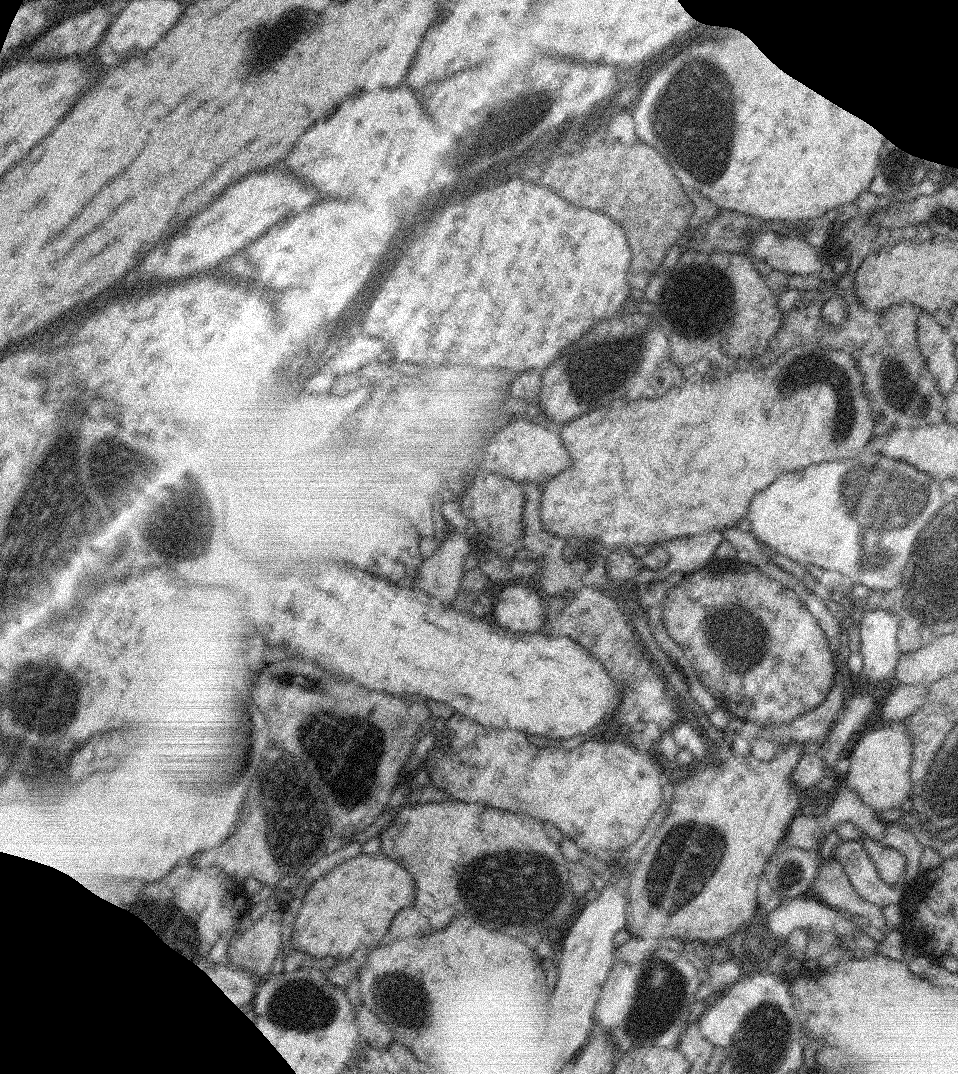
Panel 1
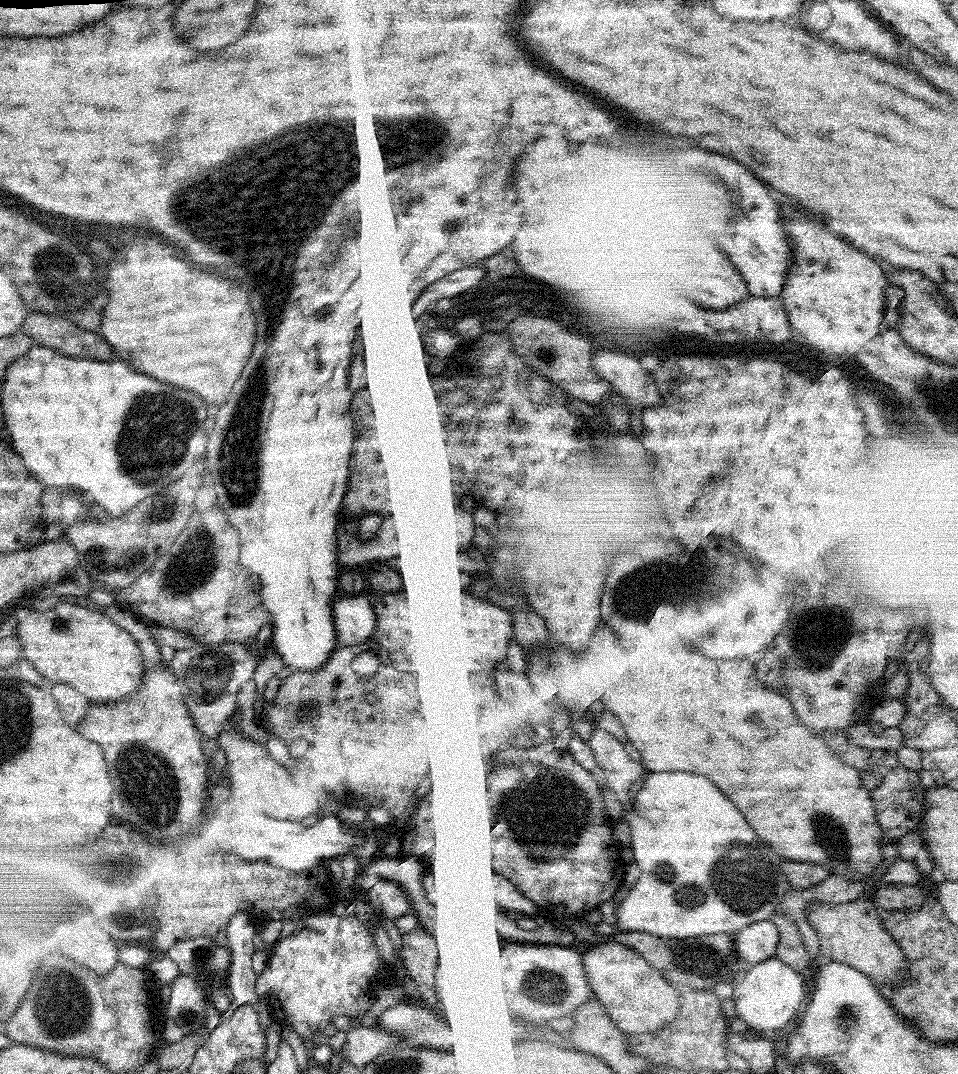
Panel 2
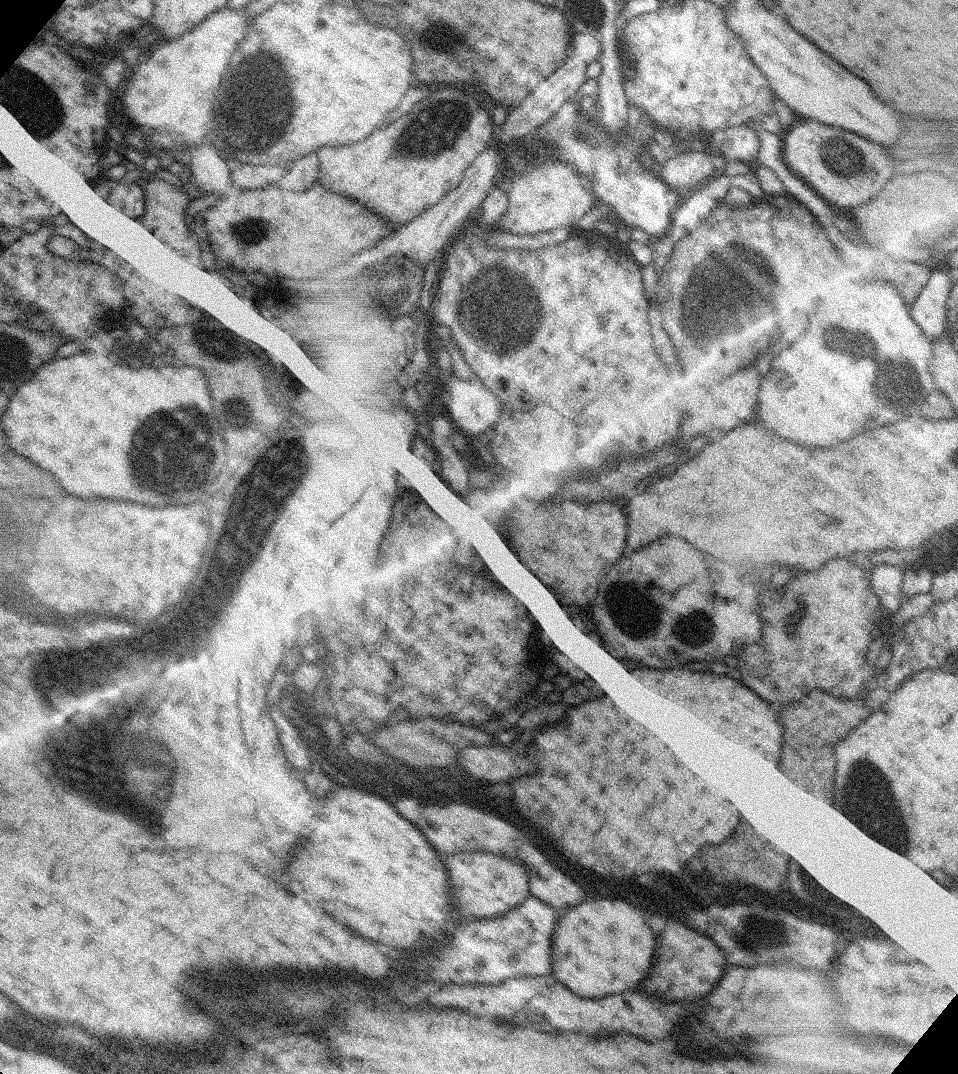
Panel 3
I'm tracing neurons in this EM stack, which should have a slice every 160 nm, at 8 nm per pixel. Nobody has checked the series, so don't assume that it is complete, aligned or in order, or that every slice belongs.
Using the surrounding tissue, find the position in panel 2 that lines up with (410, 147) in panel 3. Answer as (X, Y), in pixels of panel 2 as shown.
(145, 785)

